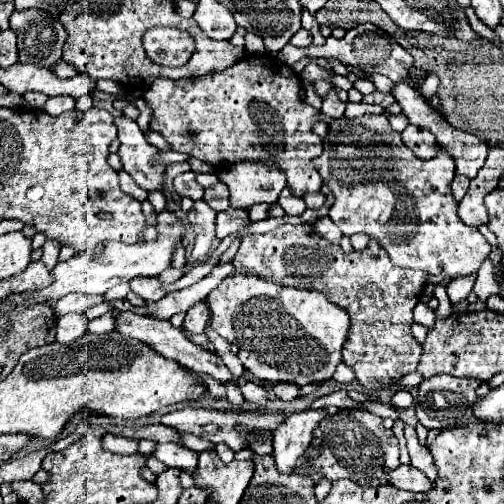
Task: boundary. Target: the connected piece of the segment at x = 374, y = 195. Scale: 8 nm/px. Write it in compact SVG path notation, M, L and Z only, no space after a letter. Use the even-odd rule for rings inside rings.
M364 114L358 118L342 116L332 120L328 124L328 136L322 138L322 142L324 142L324 154L314 160L314 166L324 178L324 184L330 188L330 192L336 198L328 216L342 230L344 236L352 236L356 232L368 232L368 236L376 238L384 246L394 266L420 268L432 276L444 276L444 278L468 276L478 272L480 264L490 254L492 246L480 232L474 232L472 228L464 226L456 214L458 202L452 198L450 192L450 182L456 174L452 156L448 156L440 148L438 156L428 162L420 158L412 158L400 134L390 128L388 118L374 116L374 114ZM384 174L390 174L394 182L384 180Z

